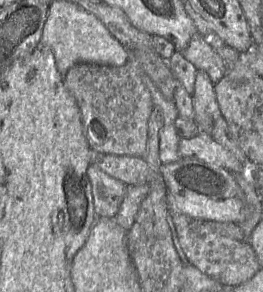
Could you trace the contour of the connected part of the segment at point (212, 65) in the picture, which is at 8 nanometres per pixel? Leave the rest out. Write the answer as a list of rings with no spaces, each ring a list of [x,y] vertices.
[[[199,34],[191,38],[181,53],[197,70],[207,73],[214,84],[226,75],[228,64],[216,53],[210,41]]]

